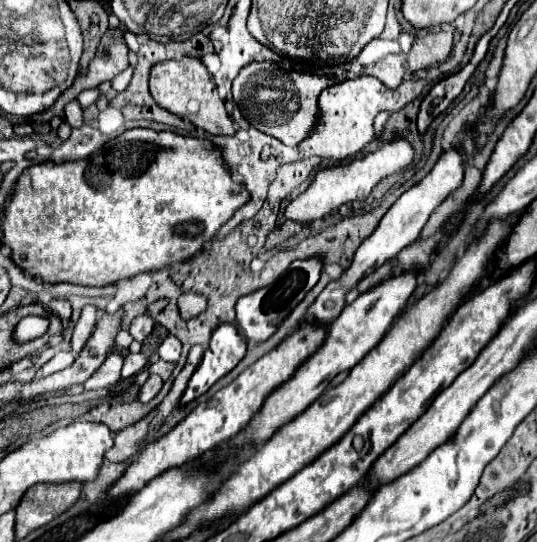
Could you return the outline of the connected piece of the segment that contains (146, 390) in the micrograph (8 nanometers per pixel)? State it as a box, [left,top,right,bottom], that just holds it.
[139,374,163,402]

